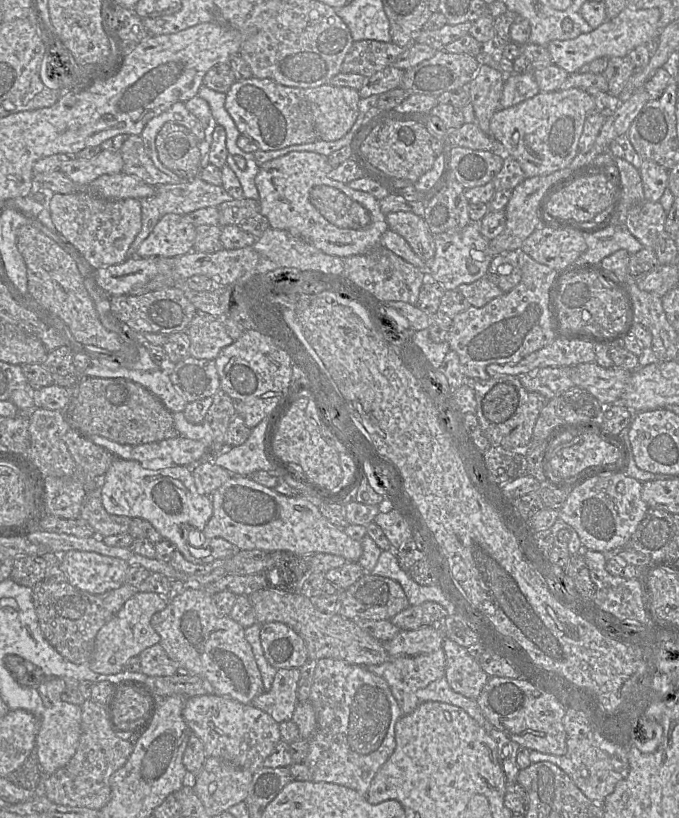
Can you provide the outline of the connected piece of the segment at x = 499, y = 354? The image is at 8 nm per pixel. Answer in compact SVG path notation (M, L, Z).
M522 250L519 251L519 265L522 276L515 288L481 308L470 306L452 319L447 342L459 356L466 381L486 381L490 378L486 372L488 365L517 363L555 339L548 301L549 288L558 270L535 261Z

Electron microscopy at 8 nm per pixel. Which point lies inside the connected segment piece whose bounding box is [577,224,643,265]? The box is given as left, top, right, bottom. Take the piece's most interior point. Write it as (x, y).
(603, 243)

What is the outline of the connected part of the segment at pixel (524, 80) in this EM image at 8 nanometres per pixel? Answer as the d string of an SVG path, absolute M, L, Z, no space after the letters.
M533 71L523 74L511 74L503 85L500 108L509 108L526 101L540 93Z

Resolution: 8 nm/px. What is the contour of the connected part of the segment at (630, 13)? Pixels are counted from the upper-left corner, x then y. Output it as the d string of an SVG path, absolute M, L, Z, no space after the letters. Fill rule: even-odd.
M627 6L618 16L613 19L606 19L604 23L590 33L581 34L571 40L553 40L546 48L554 65L568 74L574 74L595 59L626 57L636 47L655 42L659 36L658 21L660 16L660 11L656 8L638 10Z

